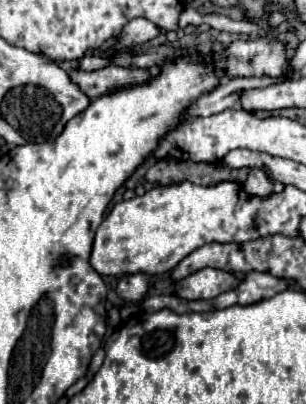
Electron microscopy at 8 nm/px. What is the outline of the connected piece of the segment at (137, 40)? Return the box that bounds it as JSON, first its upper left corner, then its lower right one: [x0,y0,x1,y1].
[107,18,161,54]

